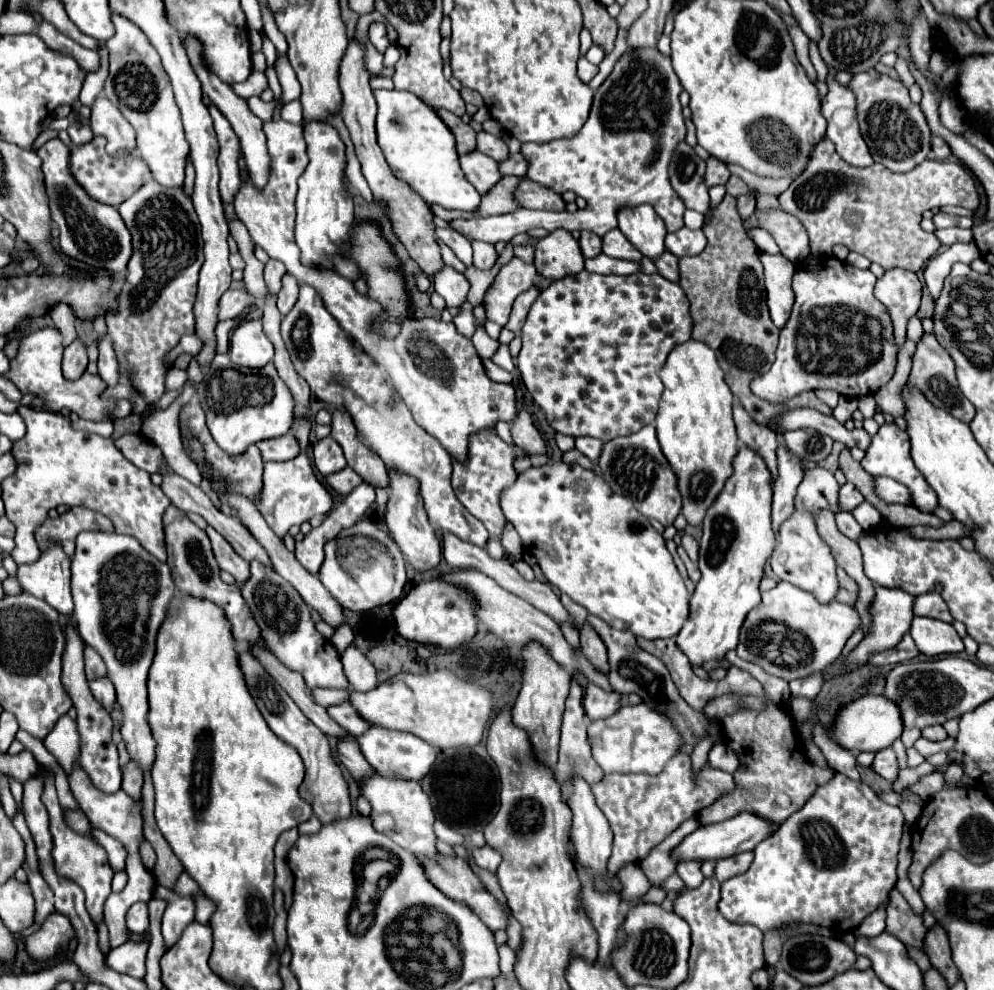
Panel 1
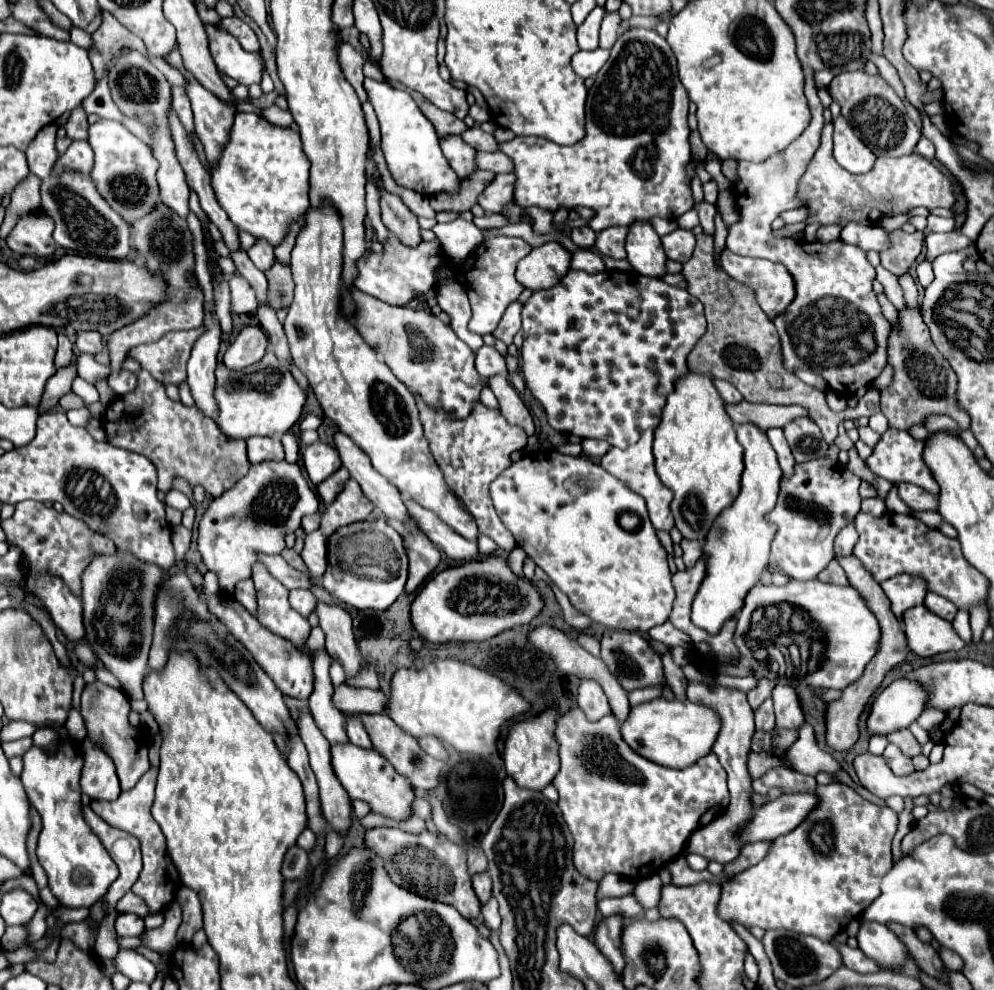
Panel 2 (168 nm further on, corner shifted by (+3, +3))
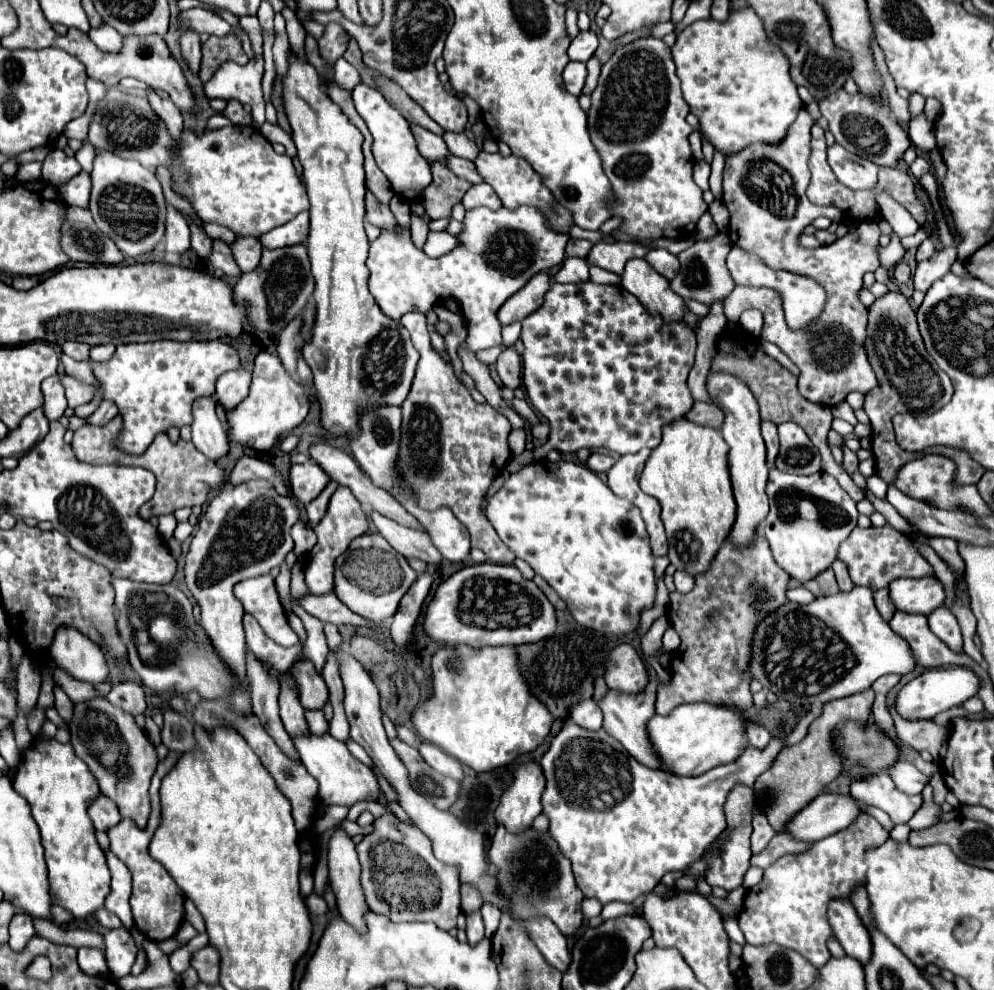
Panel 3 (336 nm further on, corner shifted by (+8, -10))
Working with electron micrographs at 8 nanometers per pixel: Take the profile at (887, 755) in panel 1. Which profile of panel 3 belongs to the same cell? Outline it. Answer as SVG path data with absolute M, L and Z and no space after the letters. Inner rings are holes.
M899 761L889 769L889 777L895 781L899 791L907 795L917 795L923 791L923 787L929 783L929 777L923 775L915 765L907 761Z

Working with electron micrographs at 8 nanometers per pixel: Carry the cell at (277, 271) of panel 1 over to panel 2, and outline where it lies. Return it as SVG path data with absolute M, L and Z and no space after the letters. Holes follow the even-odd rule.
M256 240L256 244L248 250L248 256L250 256L250 260L256 264L256 268L262 270L262 272L270 270L270 268L274 266L274 262L276 262L272 244L268 244L268 242L260 242L260 240Z

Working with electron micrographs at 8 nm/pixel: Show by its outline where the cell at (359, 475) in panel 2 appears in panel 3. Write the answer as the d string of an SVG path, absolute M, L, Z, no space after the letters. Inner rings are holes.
M371 513L371 519L375 523L375 527L379 529L379 533L389 541L389 545L401 553L407 559L421 559L425 563L441 563L441 555L435 549L435 545L431 543L431 539L427 539L427 535L423 535L423 531L419 529L411 529L411 527L403 527L379 513Z

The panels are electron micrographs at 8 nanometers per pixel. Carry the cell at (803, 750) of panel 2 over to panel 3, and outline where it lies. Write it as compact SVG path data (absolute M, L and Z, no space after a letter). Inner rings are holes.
M867 807L867 813L874 817L880 823L880 825L887 831L891 831L892 828L894 827L894 824L891 821L890 817L879 808Z

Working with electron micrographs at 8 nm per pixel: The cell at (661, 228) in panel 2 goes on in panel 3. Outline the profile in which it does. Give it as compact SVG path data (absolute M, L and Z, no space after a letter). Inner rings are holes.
M601 241L597 245L593 245L593 249L587 255L587 263L601 267L605 271L611 271L615 275L621 275L625 269L625 263L629 259L635 257L645 257L647 255L647 247L639 245L639 243L623 243L623 241Z

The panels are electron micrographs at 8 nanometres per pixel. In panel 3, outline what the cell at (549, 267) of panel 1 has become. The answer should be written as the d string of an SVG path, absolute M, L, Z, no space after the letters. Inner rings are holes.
M547 273L535 275L535 279L531 279L531 283L523 287L523 291L517 291L507 303L503 303L503 307L497 311L499 323L511 325L515 321L523 321L527 315L537 311L537 307L543 303L543 295L547 293L549 285L551 283Z

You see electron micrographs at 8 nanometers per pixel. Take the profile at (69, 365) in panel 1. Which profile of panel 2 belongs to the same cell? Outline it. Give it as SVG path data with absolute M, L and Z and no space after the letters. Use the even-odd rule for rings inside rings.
M70 362L66 366L62 366L48 382L46 382L46 390L44 390L44 398L42 398L42 404L40 404L40 412L46 412L48 408L56 406L58 400L68 394L72 390L72 382L74 378L78 376L76 372L76 362Z

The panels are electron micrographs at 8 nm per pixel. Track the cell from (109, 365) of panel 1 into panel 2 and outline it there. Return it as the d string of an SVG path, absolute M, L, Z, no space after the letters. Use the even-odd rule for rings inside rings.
M78 332L78 338L76 338L76 346L80 352L84 354L100 354L104 350L104 342L102 342L102 336L96 334L96 332Z

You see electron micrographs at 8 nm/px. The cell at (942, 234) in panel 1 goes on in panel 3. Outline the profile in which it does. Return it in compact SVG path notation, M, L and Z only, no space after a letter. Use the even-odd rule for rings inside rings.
M945 247L945 249L941 249L935 257L927 259L927 261L921 261L921 263L917 265L915 277L913 277L915 289L927 293L927 289L931 287L931 283L935 283L937 279L941 279L941 277L951 269L951 265L953 265L955 261L957 261L957 251L955 251L955 247Z

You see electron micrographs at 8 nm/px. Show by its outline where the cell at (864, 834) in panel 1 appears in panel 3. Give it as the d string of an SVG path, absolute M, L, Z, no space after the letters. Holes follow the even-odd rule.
M861 815L851 827L837 831L825 839L819 839L809 851L797 853L797 855L783 855L773 865L765 869L763 881L747 891L747 897L743 901L743 909L739 913L739 927L745 935L745 941L749 945L767 945L777 943L781 947L793 949L799 955L803 955L809 963L815 967L821 967L831 957L827 949L827 939L831 937L831 927L827 923L827 903L837 897L849 897L853 885L865 881L867 869L863 867L863 851L867 847L879 847L879 843L885 843L889 833L871 817Z

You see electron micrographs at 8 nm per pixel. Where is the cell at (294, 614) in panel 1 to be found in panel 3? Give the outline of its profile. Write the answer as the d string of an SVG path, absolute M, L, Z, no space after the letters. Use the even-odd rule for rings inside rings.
M271 575L243 579L233 587L233 593L243 603L245 613L253 615L277 645L293 647L299 643L299 637L287 623L287 615L279 601Z

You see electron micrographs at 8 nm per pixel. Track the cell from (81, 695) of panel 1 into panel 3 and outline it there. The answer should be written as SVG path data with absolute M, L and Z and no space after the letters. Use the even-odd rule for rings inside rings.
M103 795L89 807L89 817L97 831L109 831L111 827L115 827L121 821L121 815L119 815L119 809L115 807L115 803L111 803L111 799L107 799Z

